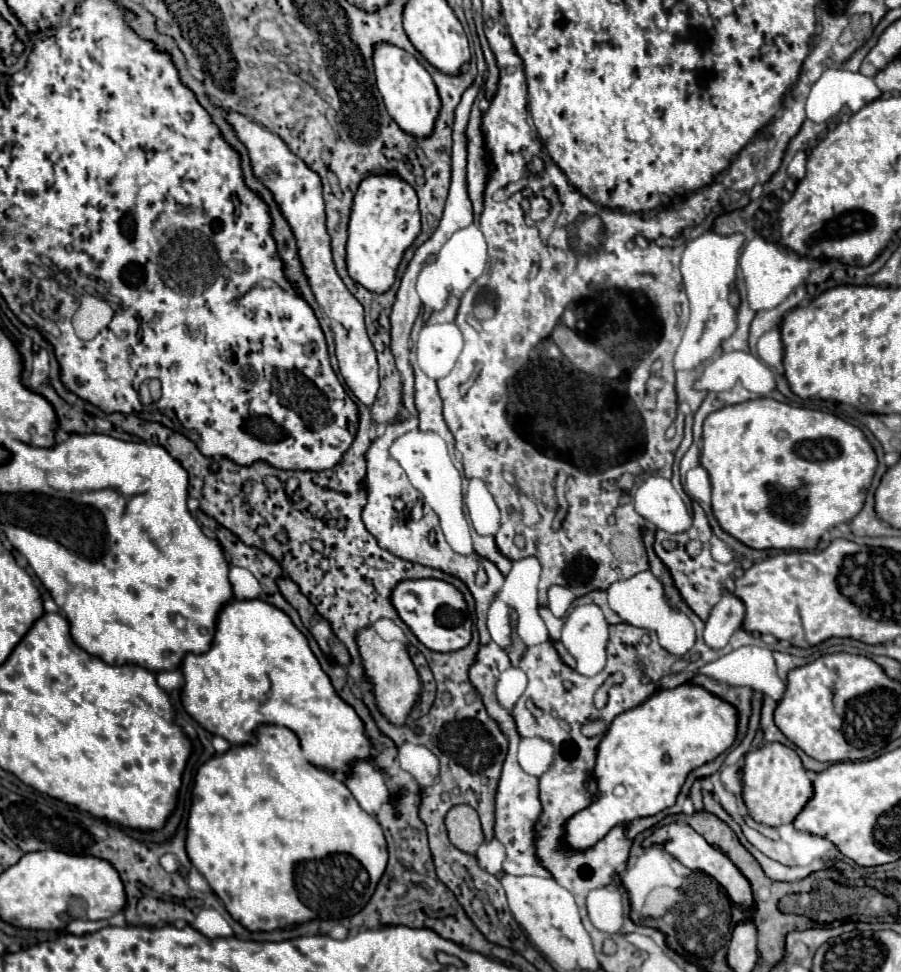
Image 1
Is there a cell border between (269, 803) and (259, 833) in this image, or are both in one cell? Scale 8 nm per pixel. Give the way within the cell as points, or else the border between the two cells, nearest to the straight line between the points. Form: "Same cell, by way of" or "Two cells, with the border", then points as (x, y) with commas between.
Same cell, by way of (264, 818)

